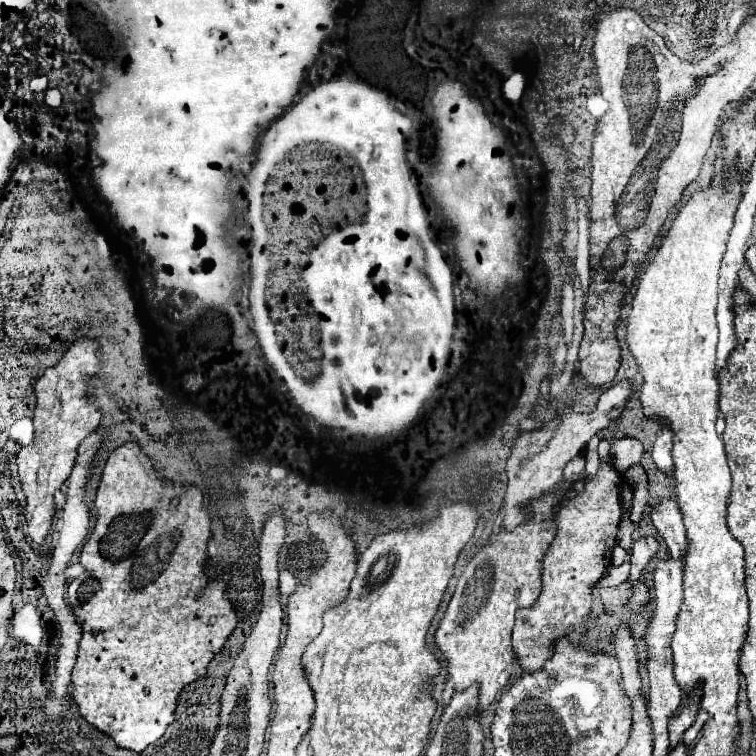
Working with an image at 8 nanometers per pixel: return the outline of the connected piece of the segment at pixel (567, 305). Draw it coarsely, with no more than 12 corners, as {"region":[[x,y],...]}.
{"region":[[564,282],[561,315],[568,343],[574,329],[574,287]]}

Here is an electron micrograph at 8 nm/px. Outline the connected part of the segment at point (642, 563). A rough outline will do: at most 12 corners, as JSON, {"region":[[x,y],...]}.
{"region":[[656,537],[632,543],[630,577],[634,589],[644,583],[644,571],[658,553]]}

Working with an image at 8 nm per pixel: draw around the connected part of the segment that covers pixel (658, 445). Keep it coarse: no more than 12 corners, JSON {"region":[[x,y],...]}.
{"region":[[666,425],[654,443],[658,469],[672,471],[672,429]]}

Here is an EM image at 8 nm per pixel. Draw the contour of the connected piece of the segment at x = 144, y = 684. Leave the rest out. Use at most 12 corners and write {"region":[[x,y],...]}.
{"region":[[136,443],[96,491],[72,697],[136,753],[238,619]]}

